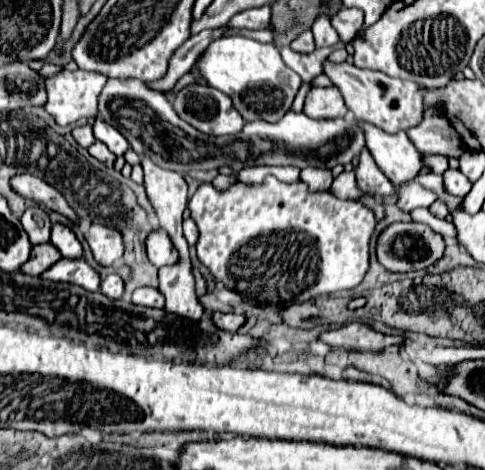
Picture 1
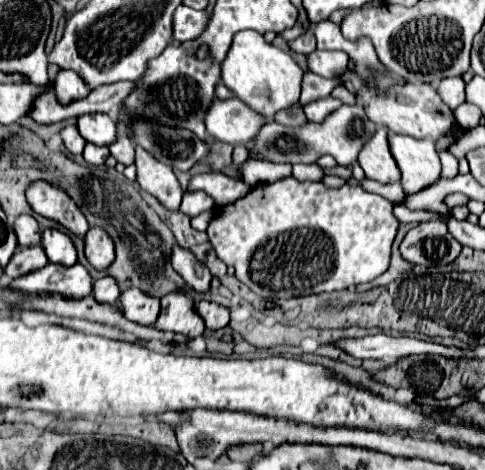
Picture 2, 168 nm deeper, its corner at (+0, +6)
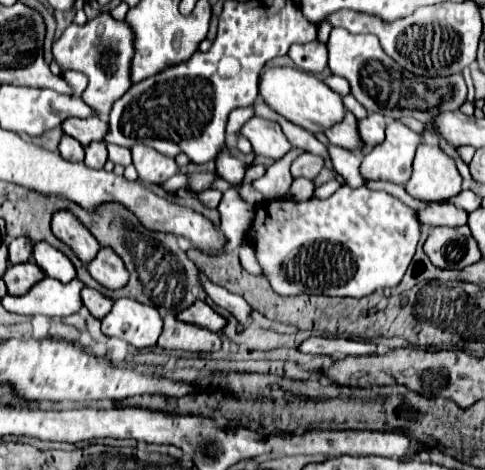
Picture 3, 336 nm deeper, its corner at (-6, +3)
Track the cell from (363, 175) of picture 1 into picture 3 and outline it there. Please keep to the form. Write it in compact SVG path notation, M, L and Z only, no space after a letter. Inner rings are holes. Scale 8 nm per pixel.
M390 121L386 139L364 155L360 165L362 177L406 185L412 177L412 161L418 143L420 133L410 131L400 121Z

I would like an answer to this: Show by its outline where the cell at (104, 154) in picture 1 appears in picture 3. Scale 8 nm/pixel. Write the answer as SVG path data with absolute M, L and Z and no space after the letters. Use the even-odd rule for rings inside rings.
M90 143L86 147L86 159L84 159L84 163L88 163L88 167L104 167L106 161L108 161L106 143Z

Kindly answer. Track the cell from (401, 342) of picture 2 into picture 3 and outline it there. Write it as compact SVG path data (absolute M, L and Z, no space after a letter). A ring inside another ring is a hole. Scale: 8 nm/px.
M310 337L306 339L300 347L302 353L322 353L322 355L332 355L332 357L360 357L360 355L374 355L376 353L376 343L372 341L356 341L356 339L346 339L346 337Z

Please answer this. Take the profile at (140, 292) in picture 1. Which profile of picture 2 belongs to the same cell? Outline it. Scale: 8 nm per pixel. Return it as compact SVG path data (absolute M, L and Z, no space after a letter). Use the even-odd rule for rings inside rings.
M130 288L122 292L118 306L124 312L126 320L142 326L152 326L160 314L160 300L144 294L138 288Z

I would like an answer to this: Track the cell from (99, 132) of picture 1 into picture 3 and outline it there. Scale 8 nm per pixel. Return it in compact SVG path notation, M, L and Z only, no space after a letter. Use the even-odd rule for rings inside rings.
M96 115L88 117L88 119L78 119L78 117L72 117L72 119L66 119L62 123L62 129L66 135L78 139L84 147L90 145L92 141L104 141L104 135L108 133L108 123L98 119Z

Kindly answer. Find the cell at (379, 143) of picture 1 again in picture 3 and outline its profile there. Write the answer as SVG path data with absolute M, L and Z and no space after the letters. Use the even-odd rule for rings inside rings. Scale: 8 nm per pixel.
M420 143L412 169L412 179L406 183L406 191L414 199L426 203L442 201L462 189L462 177L454 165L454 159L440 147Z

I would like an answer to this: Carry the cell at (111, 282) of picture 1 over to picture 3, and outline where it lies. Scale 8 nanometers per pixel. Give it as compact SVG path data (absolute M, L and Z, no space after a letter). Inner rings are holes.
M84 287L84 291L82 291L82 303L84 303L84 307L88 307L90 313L92 313L94 317L98 317L98 319L102 319L102 317L112 309L112 305L114 305L114 301L112 301L110 297L106 297L106 295L102 295L100 291L90 289L90 287Z

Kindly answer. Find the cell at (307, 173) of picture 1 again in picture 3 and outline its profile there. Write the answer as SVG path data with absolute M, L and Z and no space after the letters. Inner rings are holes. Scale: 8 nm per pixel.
M298 177L294 179L292 187L290 187L290 197L294 199L310 199L314 195L314 181L306 179L306 177Z

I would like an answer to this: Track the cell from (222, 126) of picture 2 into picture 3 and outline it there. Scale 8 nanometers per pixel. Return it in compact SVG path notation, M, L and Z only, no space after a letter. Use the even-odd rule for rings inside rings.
M252 117L248 119L238 135L246 137L252 143L252 149L256 155L280 159L290 151L290 143L286 135L282 133L282 127L276 121L268 121L262 117Z

